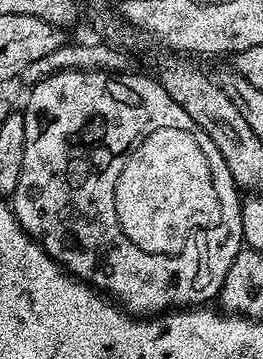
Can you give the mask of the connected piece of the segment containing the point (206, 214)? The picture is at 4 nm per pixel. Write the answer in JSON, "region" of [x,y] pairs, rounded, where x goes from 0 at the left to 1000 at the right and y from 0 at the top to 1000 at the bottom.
{"region":[[[627,348],[612,359],[582,359],[551,387],[513,387],[490,409],[490,432],[506,432],[506,443],[468,482],[437,543],[437,610],[452,621],[452,655],[468,655],[475,671],[536,688],[544,699],[620,710],[643,727],[688,716],[764,727],[764,705],[696,699],[688,677],[696,666],[726,666],[734,643],[749,632],[772,632],[772,621],[825,621],[840,610],[840,554],[817,504],[840,504],[848,487],[825,482],[840,476],[825,465],[825,404],[779,404],[757,376],[711,376],[719,365],[753,357]]]}

